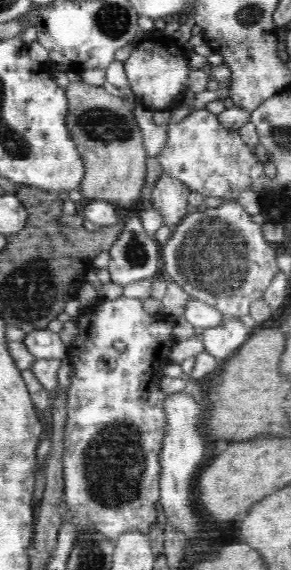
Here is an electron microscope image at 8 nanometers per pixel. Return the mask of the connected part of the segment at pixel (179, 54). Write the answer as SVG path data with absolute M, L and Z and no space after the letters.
M147 39L135 44L128 59L123 62L123 68L138 104L153 112L163 111L177 95L182 95L188 89L190 65L186 54L179 44L171 40L153 43Z

